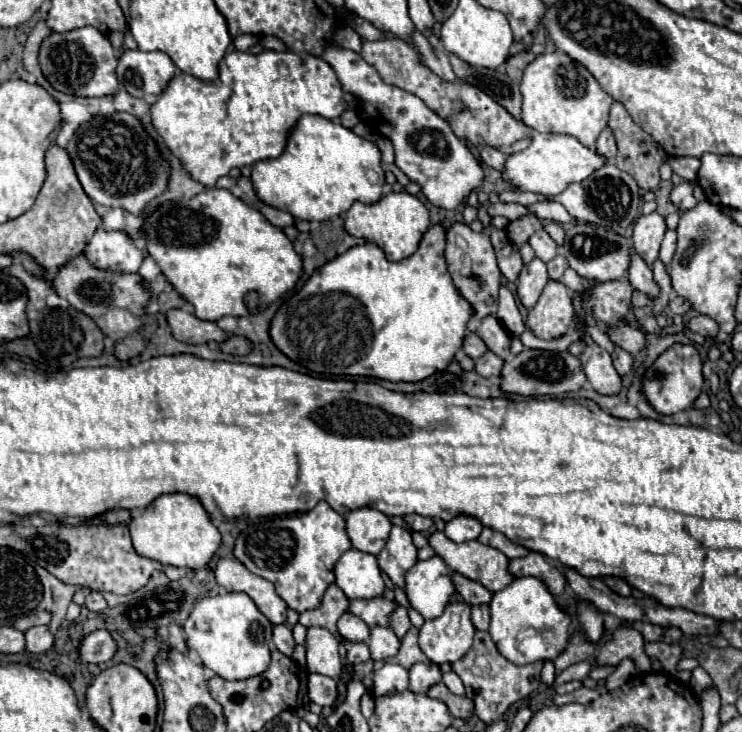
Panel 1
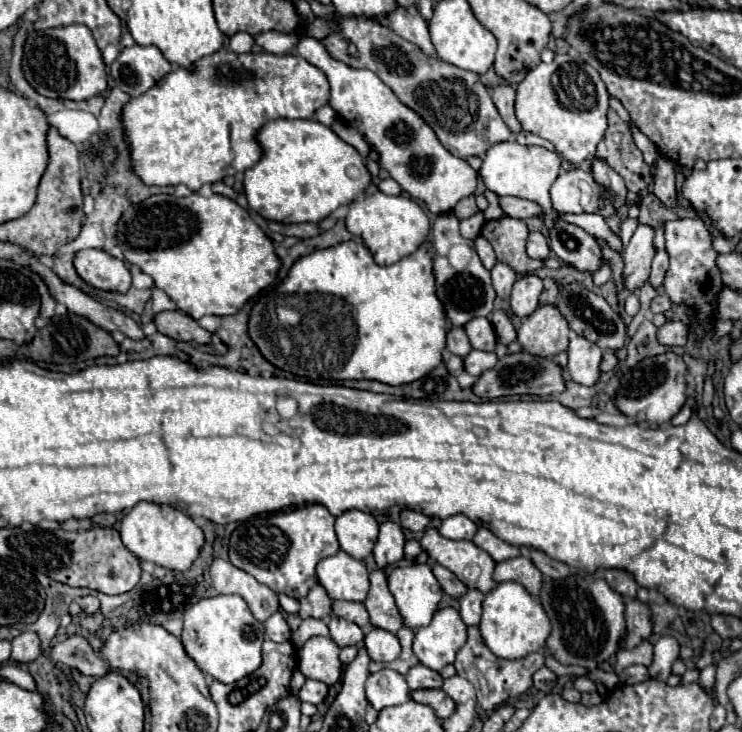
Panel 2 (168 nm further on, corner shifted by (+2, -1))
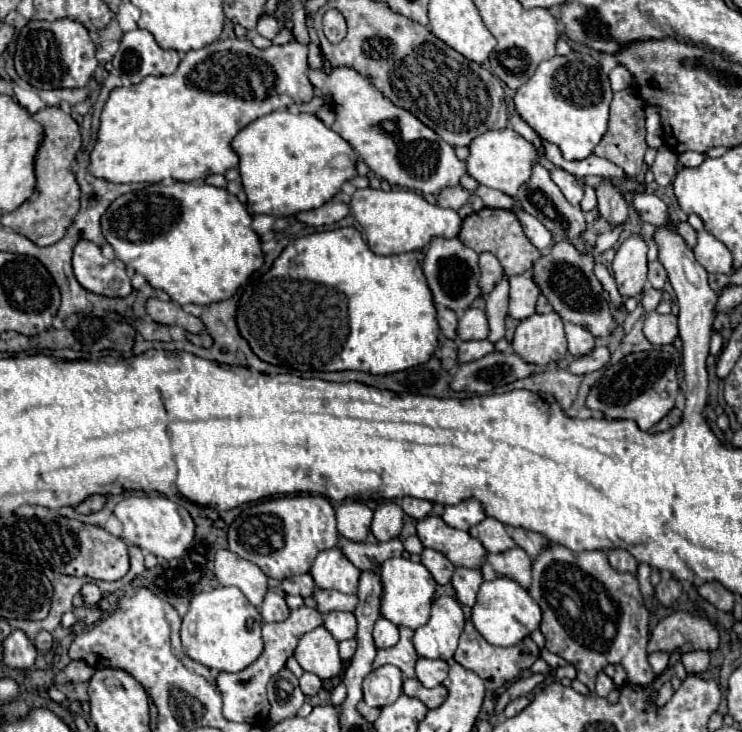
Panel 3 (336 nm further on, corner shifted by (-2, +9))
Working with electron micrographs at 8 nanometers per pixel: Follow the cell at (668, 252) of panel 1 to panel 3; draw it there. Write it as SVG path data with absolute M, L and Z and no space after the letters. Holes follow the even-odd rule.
M658 260L650 264L650 268L648 268L648 280L650 280L650 284L656 290L664 290L664 286L666 286L666 270L662 268L662 264Z

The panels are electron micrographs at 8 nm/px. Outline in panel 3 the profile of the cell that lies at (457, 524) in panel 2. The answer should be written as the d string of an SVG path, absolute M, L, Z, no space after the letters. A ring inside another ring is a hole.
M468 498L454 506L446 506L444 514L442 514L442 520L448 526L458 528L458 530L470 530L474 524L482 522L484 518L486 518L484 506L476 498Z

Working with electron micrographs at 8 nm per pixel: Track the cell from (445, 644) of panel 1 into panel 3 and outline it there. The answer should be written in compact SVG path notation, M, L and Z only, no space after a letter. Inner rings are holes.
M438 596L432 602L430 620L414 632L412 644L422 658L450 660L456 652L462 630L464 612L458 600L450 596Z

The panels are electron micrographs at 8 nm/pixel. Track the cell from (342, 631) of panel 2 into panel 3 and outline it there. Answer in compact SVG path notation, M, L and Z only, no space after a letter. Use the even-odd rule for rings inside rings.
M328 612L324 616L324 626L338 642L356 636L356 620L352 612Z

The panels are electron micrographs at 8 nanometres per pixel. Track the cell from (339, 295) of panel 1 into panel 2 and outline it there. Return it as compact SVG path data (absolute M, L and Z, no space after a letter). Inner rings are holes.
M342 242L338 246L332 246L332 248L324 248L324 250L316 250L304 258L300 258L288 272L286 280L282 284L278 284L274 290L268 290L268 292L262 292L256 300L254 300L254 306L252 306L252 312L250 312L250 322L248 322L248 334L250 338L256 342L256 346L260 348L260 352L264 354L264 358L268 362L272 362L274 366L286 370L286 372L292 372L300 378L306 378L306 380L318 380L318 378L324 378L324 380L378 380L378 382L384 382L384 384L390 384L390 386L400 386L400 384L408 384L408 382L414 382L414 380L420 380L424 378L428 372L432 372L436 366L442 364L442 352L446 348L446 334L448 334L448 318L446 318L446 310L440 302L440 298L436 296L436 282L434 282L434 270L432 270L432 262L434 262L434 244L432 242L422 242L422 246L410 254L410 256L404 256L400 262L392 264L392 266L378 266L370 254L370 250L362 244L362 242Z

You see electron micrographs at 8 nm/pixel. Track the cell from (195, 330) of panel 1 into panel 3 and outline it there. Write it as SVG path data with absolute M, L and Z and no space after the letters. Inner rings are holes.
M148 298L146 312L154 322L164 324L164 326L178 326L178 328L192 332L192 334L198 334L204 330L204 324L200 318L186 314L182 310L182 306L174 304L174 302L162 302L158 298Z

